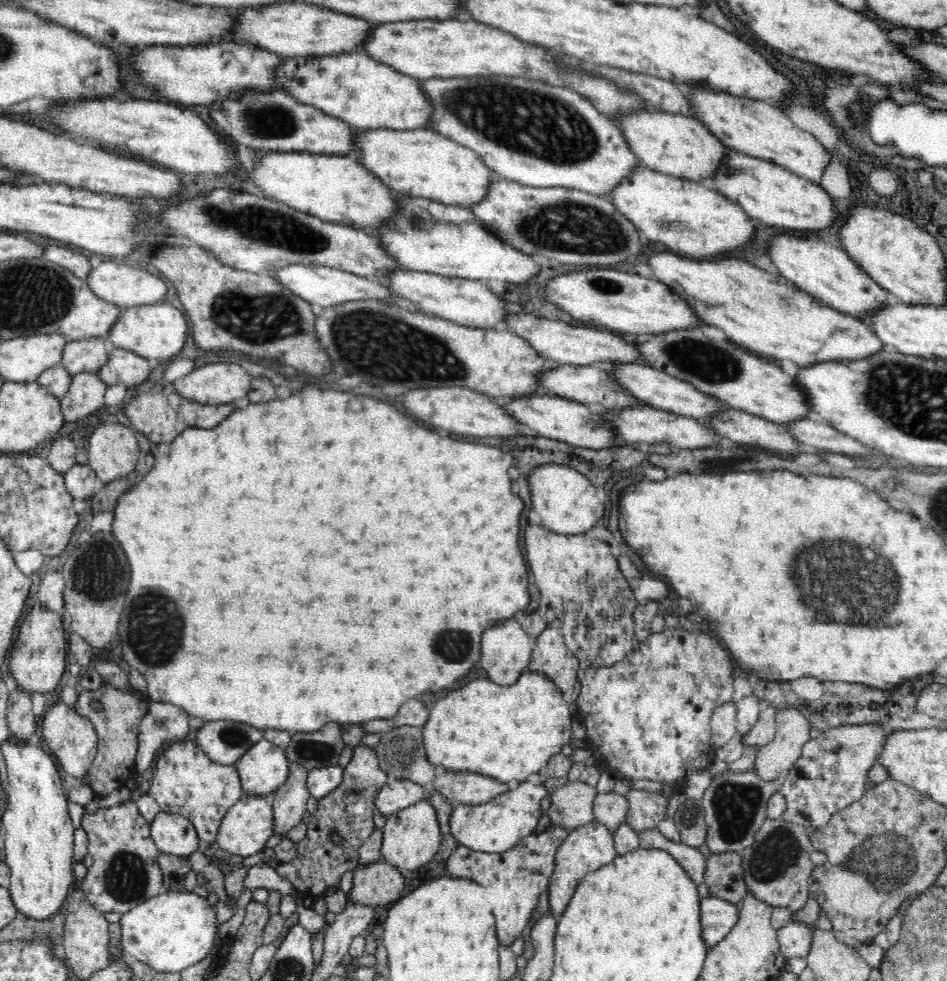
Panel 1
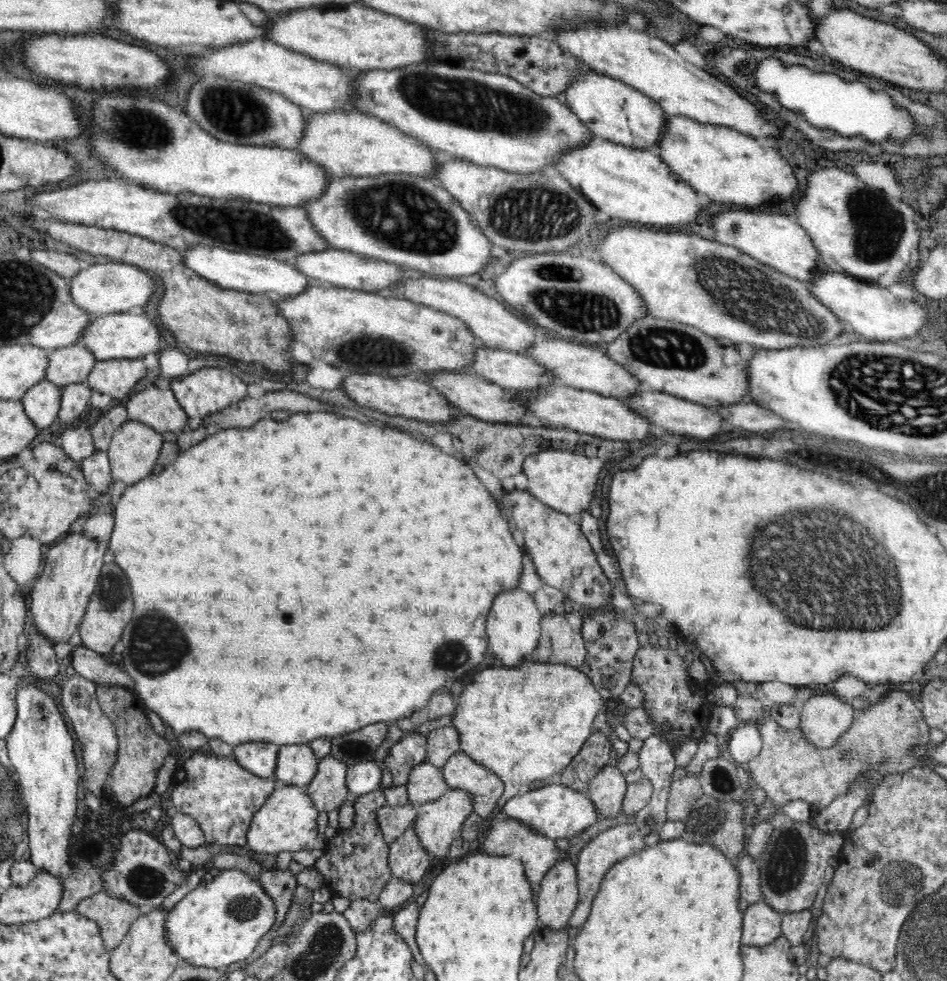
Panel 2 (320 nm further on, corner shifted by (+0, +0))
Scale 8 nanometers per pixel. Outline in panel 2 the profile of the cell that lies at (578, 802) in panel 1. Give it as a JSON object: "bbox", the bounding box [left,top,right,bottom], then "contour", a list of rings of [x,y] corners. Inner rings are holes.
{"bbox":[586,765,628,820],"contour":[[[606,765],[588,782],[586,794],[604,820],[622,813],[622,800],[628,788],[624,776],[617,767]]]}

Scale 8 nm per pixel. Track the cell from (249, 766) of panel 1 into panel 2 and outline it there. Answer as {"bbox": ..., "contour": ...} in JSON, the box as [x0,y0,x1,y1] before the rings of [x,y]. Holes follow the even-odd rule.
{"bbox":[273,745,318,790],"contour":[[[310,745],[279,746],[273,778],[278,786],[295,786],[304,790],[318,772],[318,760]]]}

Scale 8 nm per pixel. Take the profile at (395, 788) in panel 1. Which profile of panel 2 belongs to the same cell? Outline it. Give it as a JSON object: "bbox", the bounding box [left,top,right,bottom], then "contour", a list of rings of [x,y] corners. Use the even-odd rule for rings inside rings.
{"bbox":[407,761,449,806],"contour":[[[424,761],[416,765],[407,775],[407,798],[416,806],[440,798],[449,788],[442,774],[442,768]]]}

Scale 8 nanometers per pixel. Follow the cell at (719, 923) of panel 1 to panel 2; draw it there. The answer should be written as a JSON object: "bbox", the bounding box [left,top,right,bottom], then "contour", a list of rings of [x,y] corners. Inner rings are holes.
{"bbox":[740,900,783,946],"contour":[[[764,900],[756,902],[756,904],[743,905],[742,938],[740,938],[740,942],[748,946],[768,946],[768,944],[772,944],[778,936],[782,935],[782,916],[783,913],[772,909]]]}

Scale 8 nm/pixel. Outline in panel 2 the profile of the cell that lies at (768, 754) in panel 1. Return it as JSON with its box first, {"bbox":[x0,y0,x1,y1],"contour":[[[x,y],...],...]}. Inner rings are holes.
{"bbox":[799,696,856,748],"contour":[[[813,696],[800,709],[799,730],[818,748],[830,748],[852,726],[856,717],[851,704],[834,696]]]}

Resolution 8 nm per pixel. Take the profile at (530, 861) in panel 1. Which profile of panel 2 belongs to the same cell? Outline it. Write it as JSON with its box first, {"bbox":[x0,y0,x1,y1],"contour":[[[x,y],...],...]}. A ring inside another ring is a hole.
{"bbox":[482,818,560,886],"contour":[[[498,818],[489,828],[490,832],[485,837],[482,844],[482,852],[486,855],[506,855],[522,863],[526,879],[530,884],[536,886],[547,875],[551,866],[556,864],[558,854],[560,854],[558,845],[548,836],[540,836],[538,832],[532,832],[526,823],[518,822],[518,819]]]}

